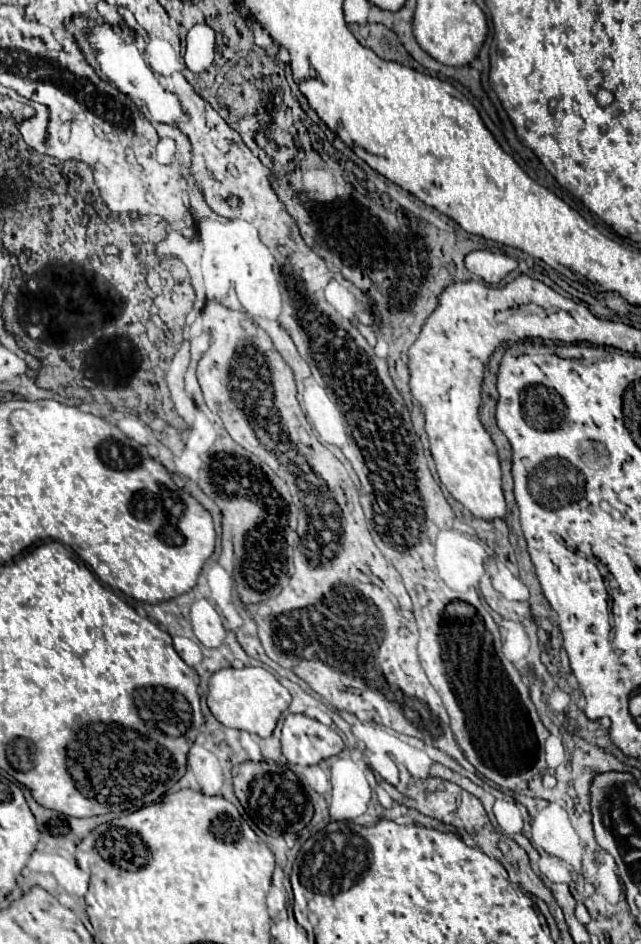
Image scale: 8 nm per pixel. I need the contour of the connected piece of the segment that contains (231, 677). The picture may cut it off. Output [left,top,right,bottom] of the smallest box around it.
[208,668,290,738]

